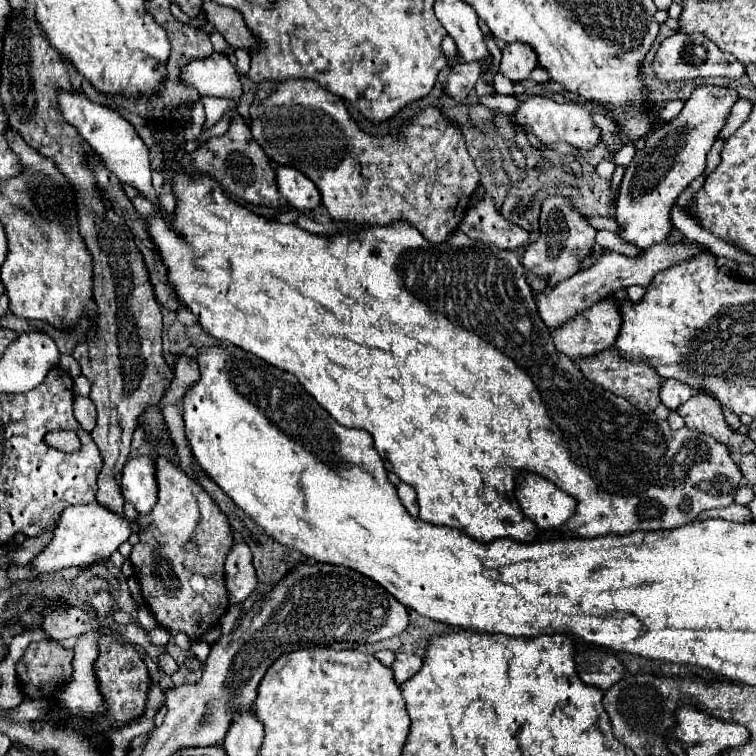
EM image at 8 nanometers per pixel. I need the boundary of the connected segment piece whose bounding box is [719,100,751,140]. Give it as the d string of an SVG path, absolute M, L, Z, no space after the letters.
M737 100L737 102L733 104L729 116L727 116L725 126L723 126L721 132L719 132L719 138L727 140L727 138L745 122L745 118L749 116L749 110L751 110L751 102L749 102L749 100Z

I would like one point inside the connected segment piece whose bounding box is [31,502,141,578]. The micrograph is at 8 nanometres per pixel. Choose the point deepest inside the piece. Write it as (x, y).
(87, 533)

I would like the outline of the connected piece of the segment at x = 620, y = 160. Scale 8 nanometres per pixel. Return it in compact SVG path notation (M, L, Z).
M627 144L624 145L619 152L617 152L614 156L614 162L616 165L621 165L625 168L627 168L630 164L630 162L633 159L633 156L635 156L636 148L634 144Z

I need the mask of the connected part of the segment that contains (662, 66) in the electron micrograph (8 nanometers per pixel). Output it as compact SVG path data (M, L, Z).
M673 34L669 38L665 38L657 50L655 56L655 64L653 64L659 80L669 82L669 80L695 80L695 78L713 78L713 76L721 76L721 78L729 78L729 80L737 80L747 76L745 66L741 66L741 62L737 62L737 58L733 58L727 52L721 52L709 38L705 38L703 34Z

